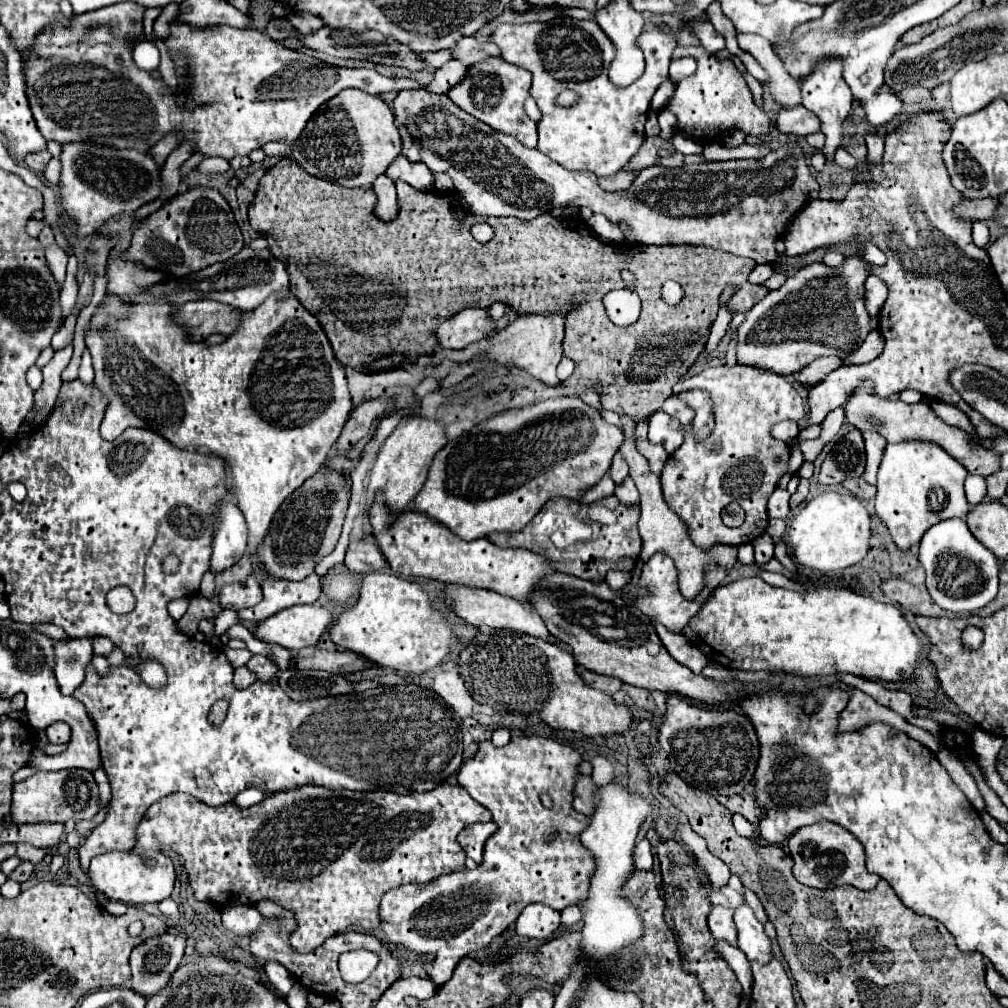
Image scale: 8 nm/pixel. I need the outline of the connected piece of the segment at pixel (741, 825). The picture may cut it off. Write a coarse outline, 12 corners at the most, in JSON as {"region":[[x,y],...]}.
{"region":[[734,815],[734,829],[754,839],[756,831],[748,819]]}

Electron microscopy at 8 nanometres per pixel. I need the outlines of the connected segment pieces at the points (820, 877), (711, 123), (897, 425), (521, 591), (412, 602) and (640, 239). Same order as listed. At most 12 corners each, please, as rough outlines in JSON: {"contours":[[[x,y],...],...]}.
{"contours":[[[828,821],[788,839],[794,877],[872,891],[862,843]],[[678,45],[694,75],[666,105],[684,135],[768,133],[744,75],[728,59]],[[864,381],[844,403],[860,431],[888,443],[940,443],[970,473],[988,477],[1000,455],[946,425],[926,401],[882,399]],[[380,493],[368,517],[392,571],[528,601],[554,569],[532,551],[464,541]],[[364,575],[330,641],[420,675],[456,645],[420,585]],[[446,95],[392,107],[464,209],[590,207],[642,245],[774,263],[818,189],[798,141],[606,193]]]}

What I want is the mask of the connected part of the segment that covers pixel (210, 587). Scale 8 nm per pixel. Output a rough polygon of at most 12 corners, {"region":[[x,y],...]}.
{"region":[[208,571],[198,595],[212,599],[216,591],[214,575]]}

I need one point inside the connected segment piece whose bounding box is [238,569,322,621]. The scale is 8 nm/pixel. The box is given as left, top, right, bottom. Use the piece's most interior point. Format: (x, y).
(284, 594)

